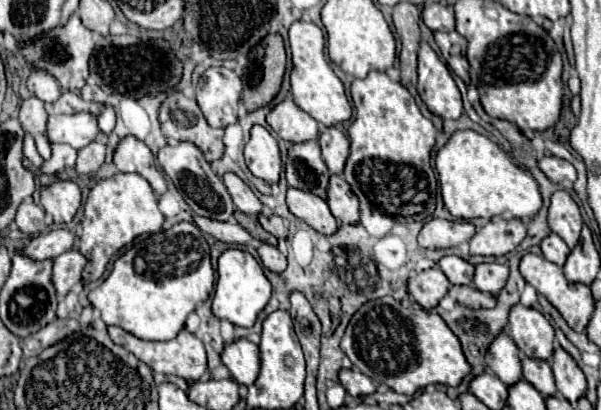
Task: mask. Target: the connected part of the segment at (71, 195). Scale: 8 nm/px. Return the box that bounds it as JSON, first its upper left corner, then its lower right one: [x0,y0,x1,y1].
[40,180,82,224]

